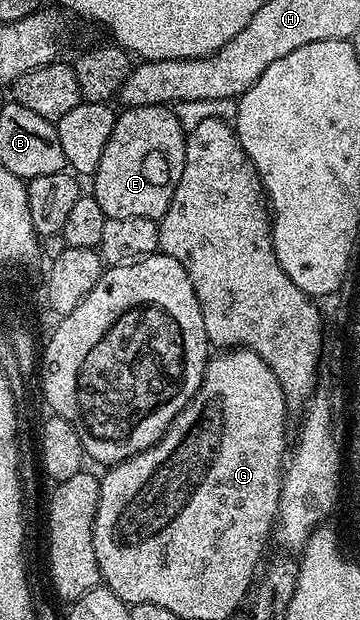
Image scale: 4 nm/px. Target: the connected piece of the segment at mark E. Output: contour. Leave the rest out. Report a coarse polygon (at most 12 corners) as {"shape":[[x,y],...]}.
{"shape":[[129,106],[90,194],[106,218],[161,219],[180,183],[185,127]]}

